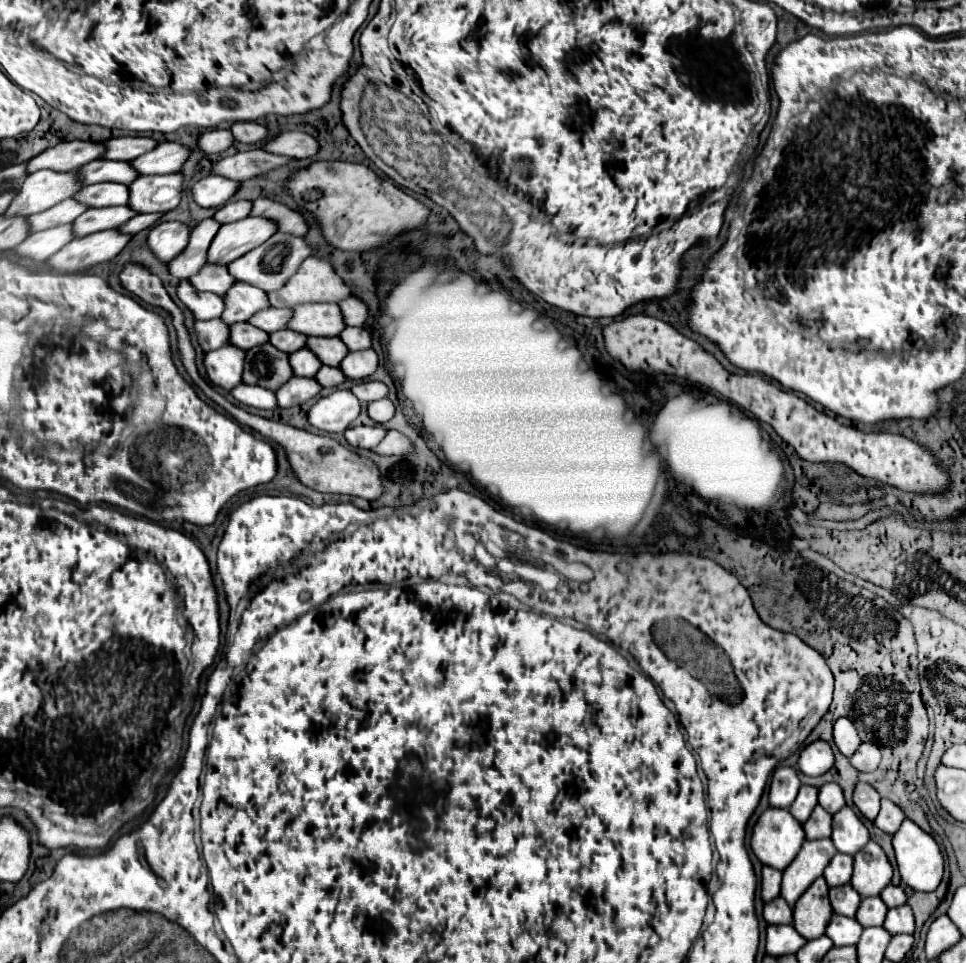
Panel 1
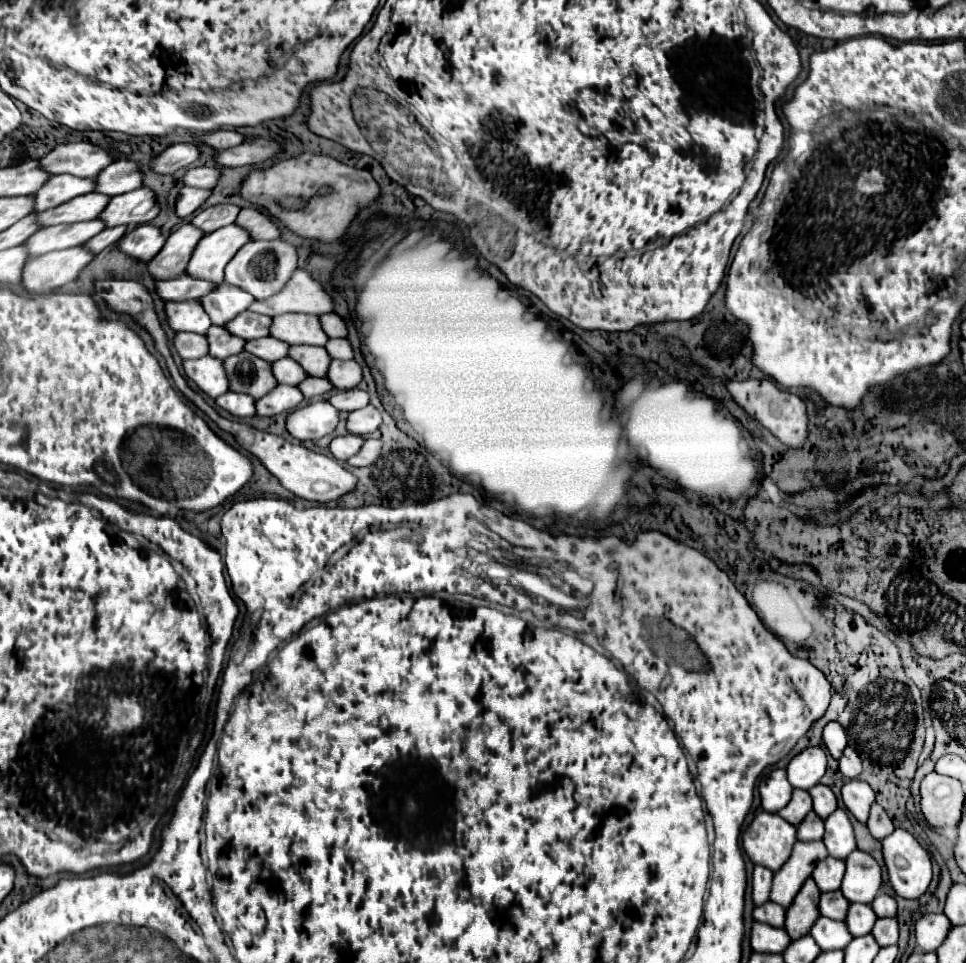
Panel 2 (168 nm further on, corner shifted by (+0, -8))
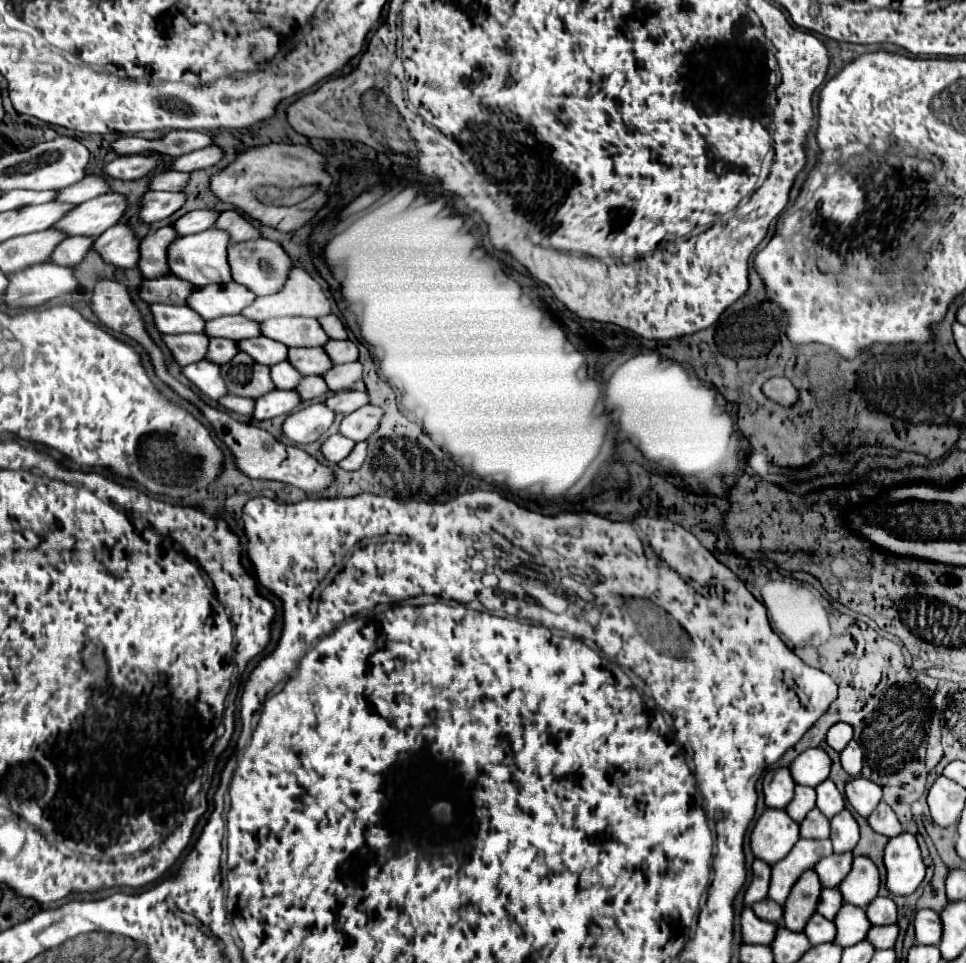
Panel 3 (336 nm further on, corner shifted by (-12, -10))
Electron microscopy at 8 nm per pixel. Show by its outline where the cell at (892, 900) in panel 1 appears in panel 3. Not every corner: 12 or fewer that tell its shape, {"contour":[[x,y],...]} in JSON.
{"contour":[[874,898],[866,908],[872,926],[896,924],[896,904]]}

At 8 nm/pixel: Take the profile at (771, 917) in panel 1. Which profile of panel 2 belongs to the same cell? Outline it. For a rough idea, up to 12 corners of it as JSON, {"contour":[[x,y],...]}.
{"contour":[[766,902],[754,908],[754,920],[782,928],[784,908]]}

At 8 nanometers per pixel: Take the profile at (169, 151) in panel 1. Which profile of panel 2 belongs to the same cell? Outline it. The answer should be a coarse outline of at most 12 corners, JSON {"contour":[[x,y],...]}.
{"contour":[[118,160],[96,180],[96,192],[118,196],[144,186],[136,162]]}

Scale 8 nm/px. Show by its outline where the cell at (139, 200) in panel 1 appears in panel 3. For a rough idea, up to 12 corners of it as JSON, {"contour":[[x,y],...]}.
{"contour":[[120,194],[76,204],[52,228],[100,236],[128,210]]}

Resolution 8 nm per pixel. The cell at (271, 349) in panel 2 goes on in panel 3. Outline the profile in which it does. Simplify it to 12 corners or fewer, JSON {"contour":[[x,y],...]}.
{"contour":[[266,338],[236,342],[240,352],[274,366],[286,360],[288,348]]}

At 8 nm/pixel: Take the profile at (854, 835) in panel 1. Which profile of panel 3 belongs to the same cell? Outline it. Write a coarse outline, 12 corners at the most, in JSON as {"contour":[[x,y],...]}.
{"contour":[[848,810],[832,818],[834,852],[858,844],[858,824]]}

